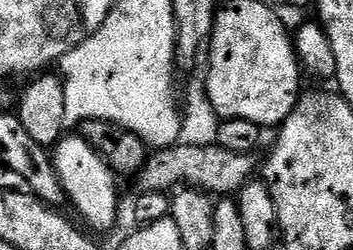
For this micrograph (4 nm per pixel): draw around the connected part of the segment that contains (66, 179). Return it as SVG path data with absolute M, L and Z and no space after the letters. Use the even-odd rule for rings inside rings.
M65 135L54 149L56 174L64 188L65 198L80 212L81 217L94 229L112 229L116 225L117 174L79 135Z

